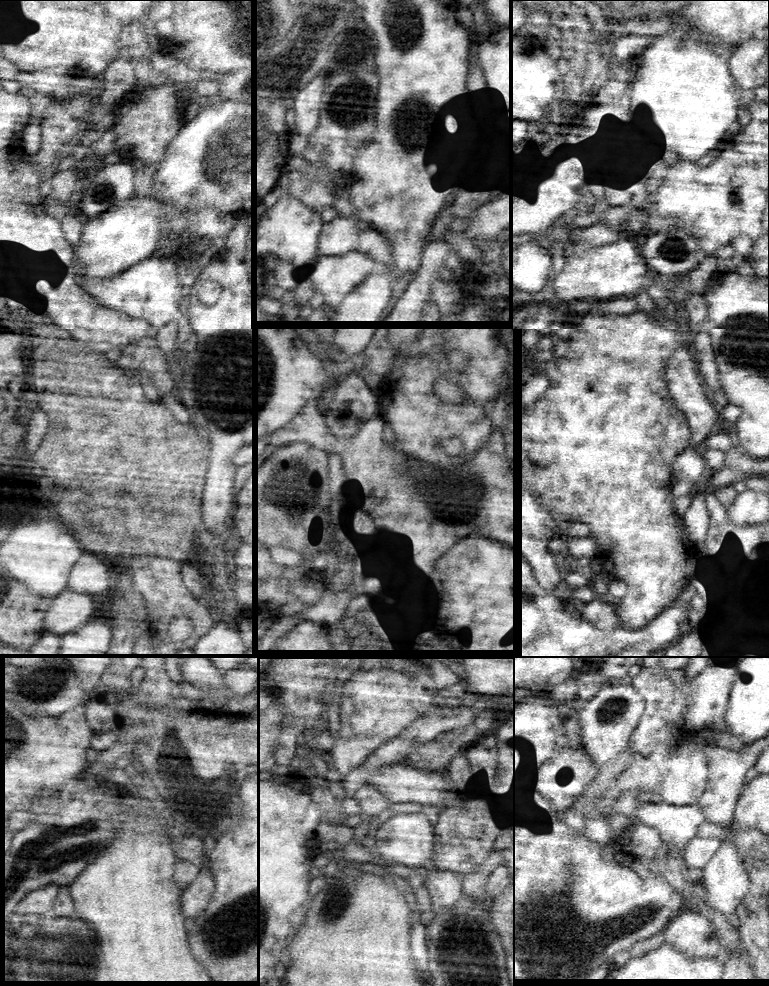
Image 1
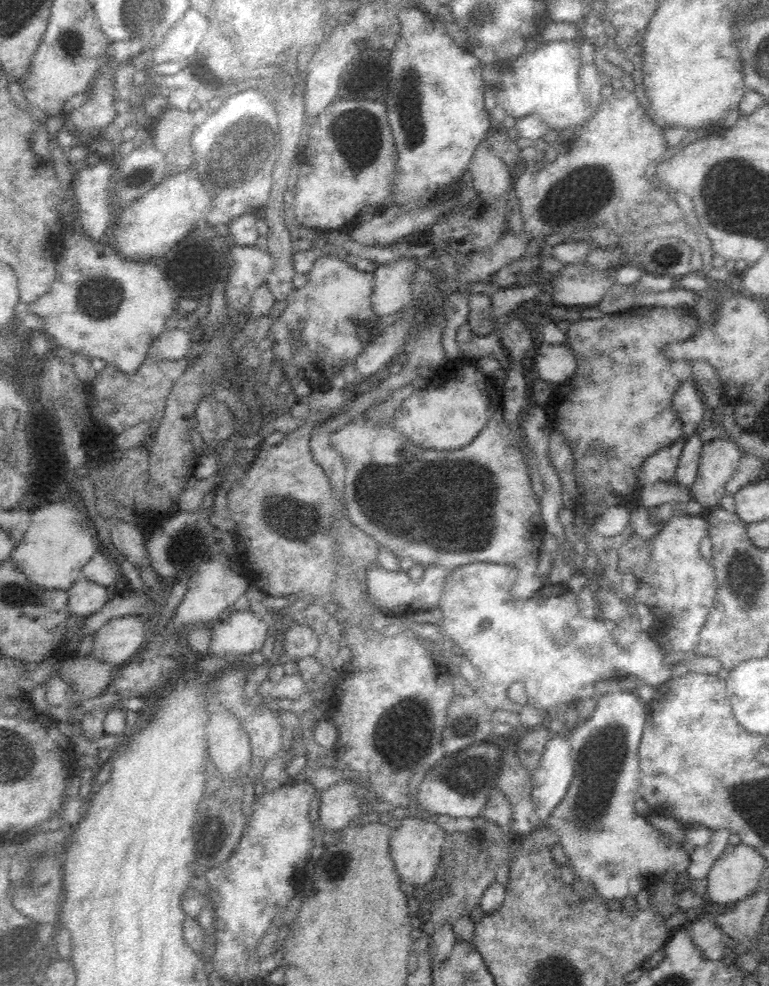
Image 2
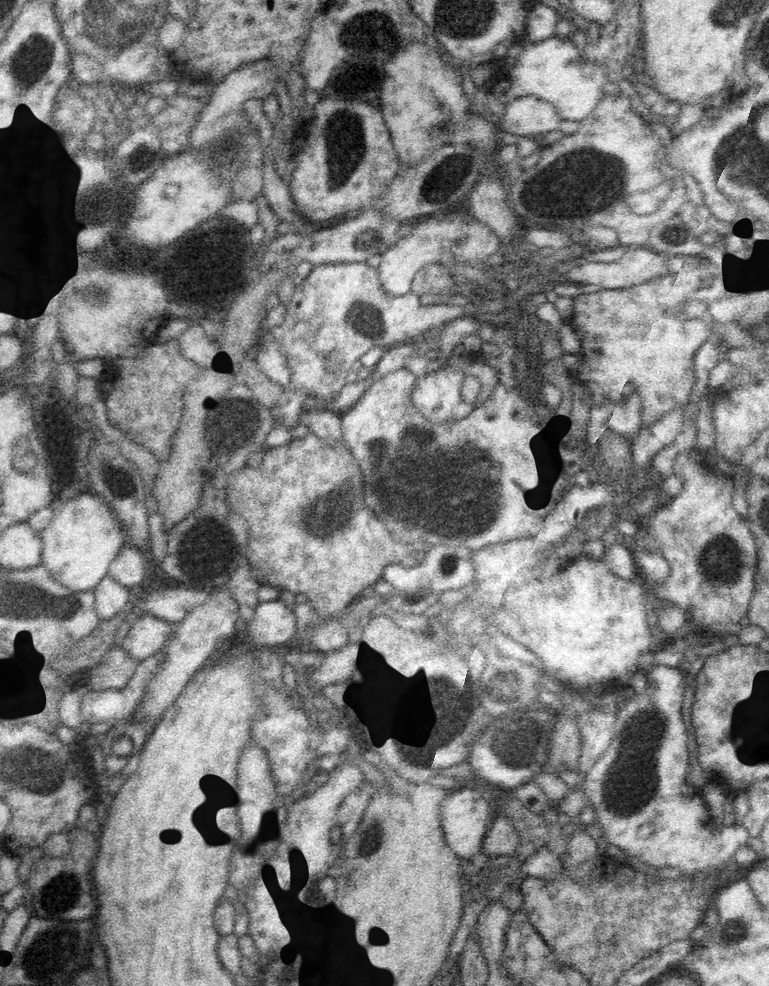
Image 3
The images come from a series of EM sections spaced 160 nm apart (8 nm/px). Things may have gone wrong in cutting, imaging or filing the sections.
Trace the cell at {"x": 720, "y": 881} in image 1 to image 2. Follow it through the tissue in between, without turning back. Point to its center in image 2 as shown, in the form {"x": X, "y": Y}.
{"x": 737, "y": 874}

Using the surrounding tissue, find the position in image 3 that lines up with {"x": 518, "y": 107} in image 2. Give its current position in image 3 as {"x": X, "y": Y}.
{"x": 504, "y": 100}

